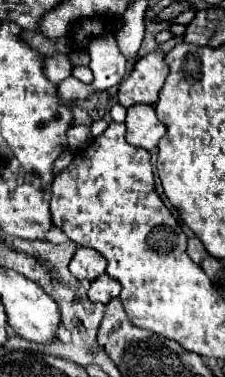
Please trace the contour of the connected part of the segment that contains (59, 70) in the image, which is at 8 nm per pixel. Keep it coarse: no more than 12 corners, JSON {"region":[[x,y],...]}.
{"region":[[66,54],[44,60],[44,72],[54,84],[68,78],[72,64]]}

